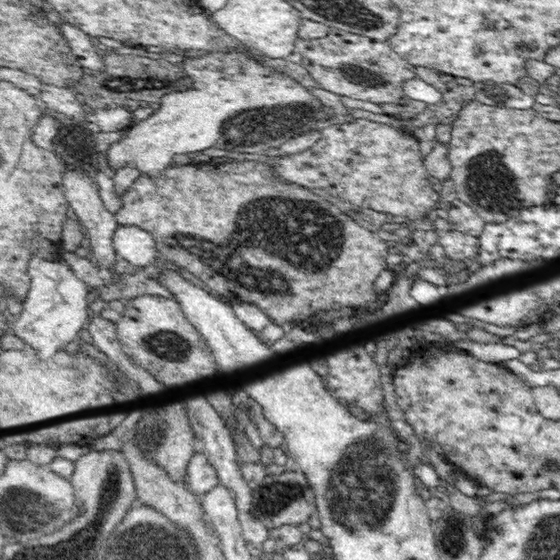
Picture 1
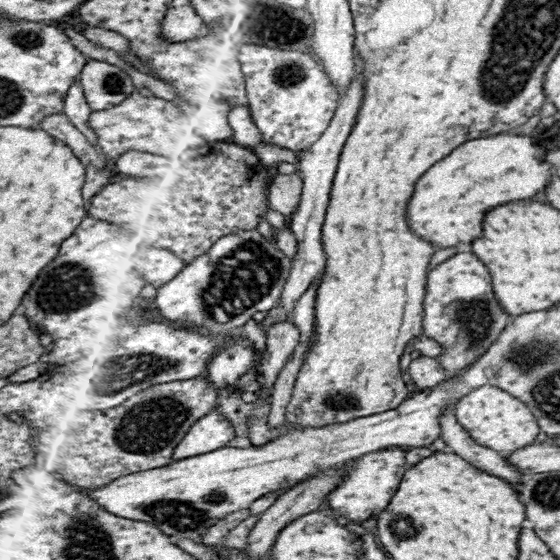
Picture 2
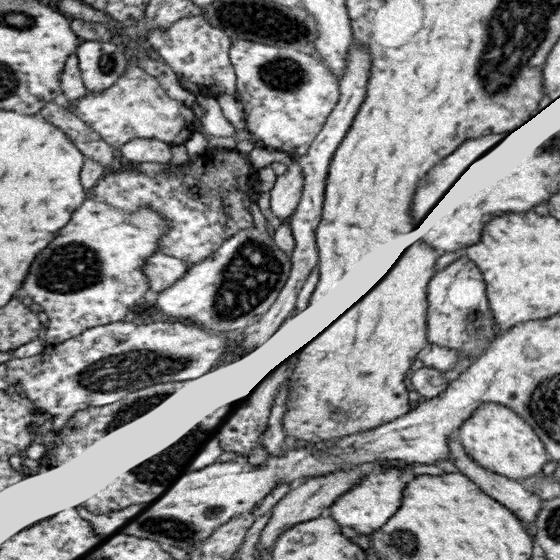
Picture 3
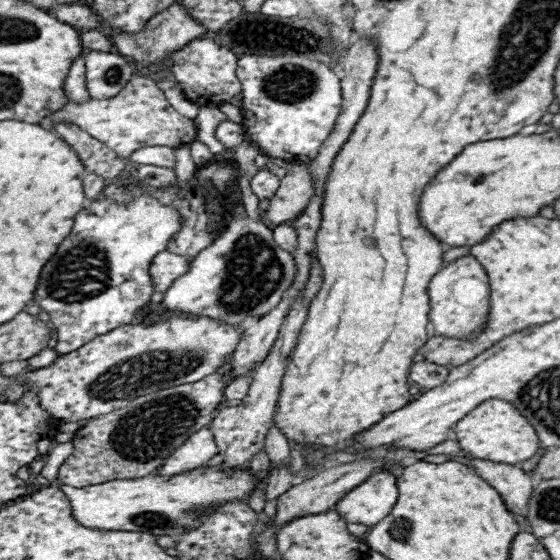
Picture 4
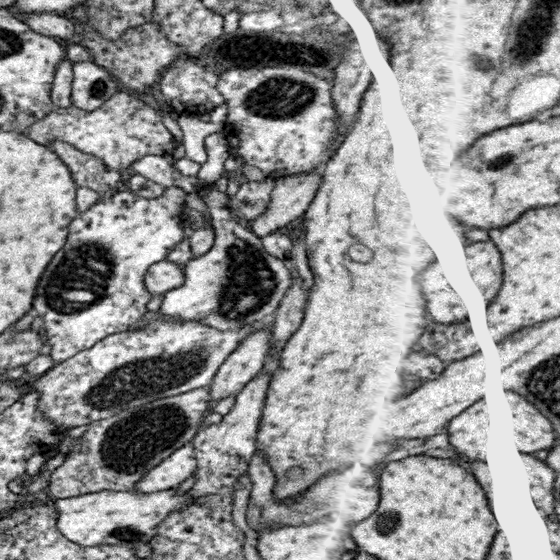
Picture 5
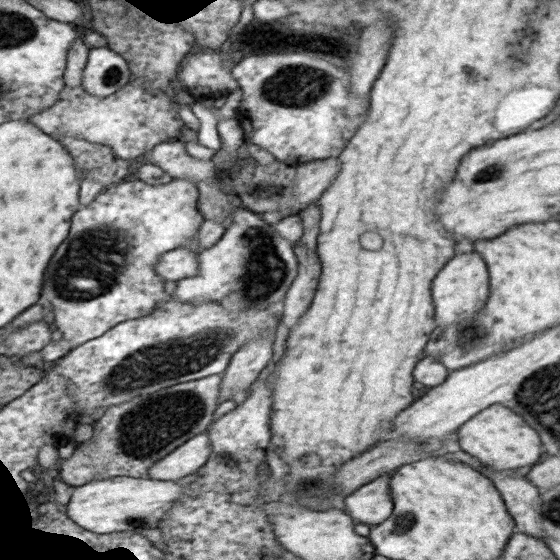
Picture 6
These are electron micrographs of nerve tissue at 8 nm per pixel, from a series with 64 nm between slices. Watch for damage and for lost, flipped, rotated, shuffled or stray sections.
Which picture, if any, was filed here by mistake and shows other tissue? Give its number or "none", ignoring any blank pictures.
1

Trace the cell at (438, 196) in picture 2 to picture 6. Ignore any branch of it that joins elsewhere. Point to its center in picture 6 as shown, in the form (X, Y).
(532, 178)

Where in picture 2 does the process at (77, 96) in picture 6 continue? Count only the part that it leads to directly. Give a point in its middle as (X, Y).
(155, 125)

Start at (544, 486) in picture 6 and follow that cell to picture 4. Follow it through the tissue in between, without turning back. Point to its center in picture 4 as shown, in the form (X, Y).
(555, 465)

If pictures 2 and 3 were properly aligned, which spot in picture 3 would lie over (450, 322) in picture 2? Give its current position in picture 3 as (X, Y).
(447, 332)

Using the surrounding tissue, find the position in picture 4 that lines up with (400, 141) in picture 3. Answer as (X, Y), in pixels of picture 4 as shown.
(401, 147)

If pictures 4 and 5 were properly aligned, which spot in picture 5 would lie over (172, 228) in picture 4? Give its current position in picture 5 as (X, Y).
(163, 239)

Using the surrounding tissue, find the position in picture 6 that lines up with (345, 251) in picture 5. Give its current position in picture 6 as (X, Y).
(355, 239)

